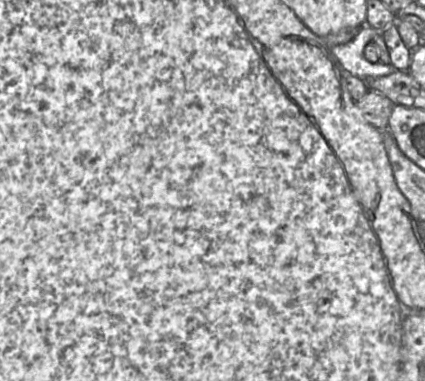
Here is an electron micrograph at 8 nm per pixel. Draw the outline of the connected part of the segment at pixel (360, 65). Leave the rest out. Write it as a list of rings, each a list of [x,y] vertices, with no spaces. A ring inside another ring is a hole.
[[[364,25],[360,27],[358,34],[351,41],[335,45],[330,50],[341,67],[356,77],[390,75],[398,70],[392,64],[371,63],[364,56],[365,46],[378,34],[383,35],[383,30]]]

